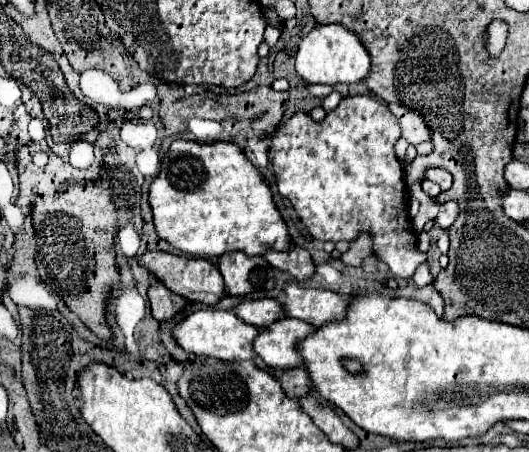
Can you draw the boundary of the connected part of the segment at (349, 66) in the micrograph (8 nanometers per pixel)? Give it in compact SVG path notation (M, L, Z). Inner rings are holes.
M318 25L298 47L296 73L310 85L354 85L370 75L370 55L360 39L340 25Z

